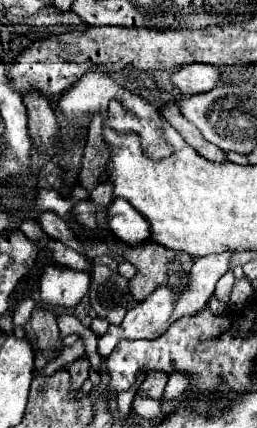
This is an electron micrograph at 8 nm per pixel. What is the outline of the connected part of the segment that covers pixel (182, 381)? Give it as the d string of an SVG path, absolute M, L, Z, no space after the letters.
M172 371L170 377L168 377L168 383L166 383L166 391L164 391L164 397L166 399L178 399L182 395L182 391L188 389L190 385L190 373L186 371Z

